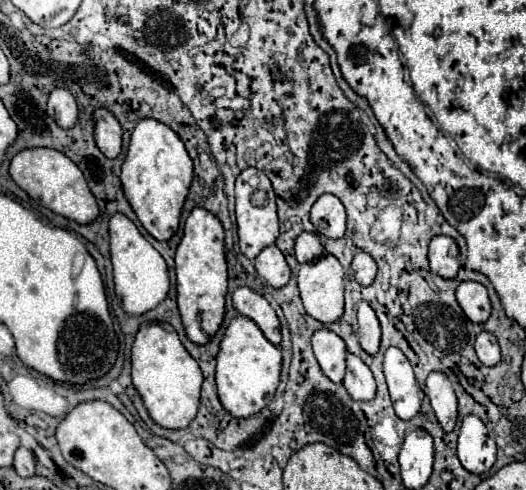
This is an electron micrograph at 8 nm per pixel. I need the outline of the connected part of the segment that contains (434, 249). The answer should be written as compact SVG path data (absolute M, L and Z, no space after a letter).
M435 236L429 242L431 270L443 278L455 278L459 270L459 248L451 236Z

